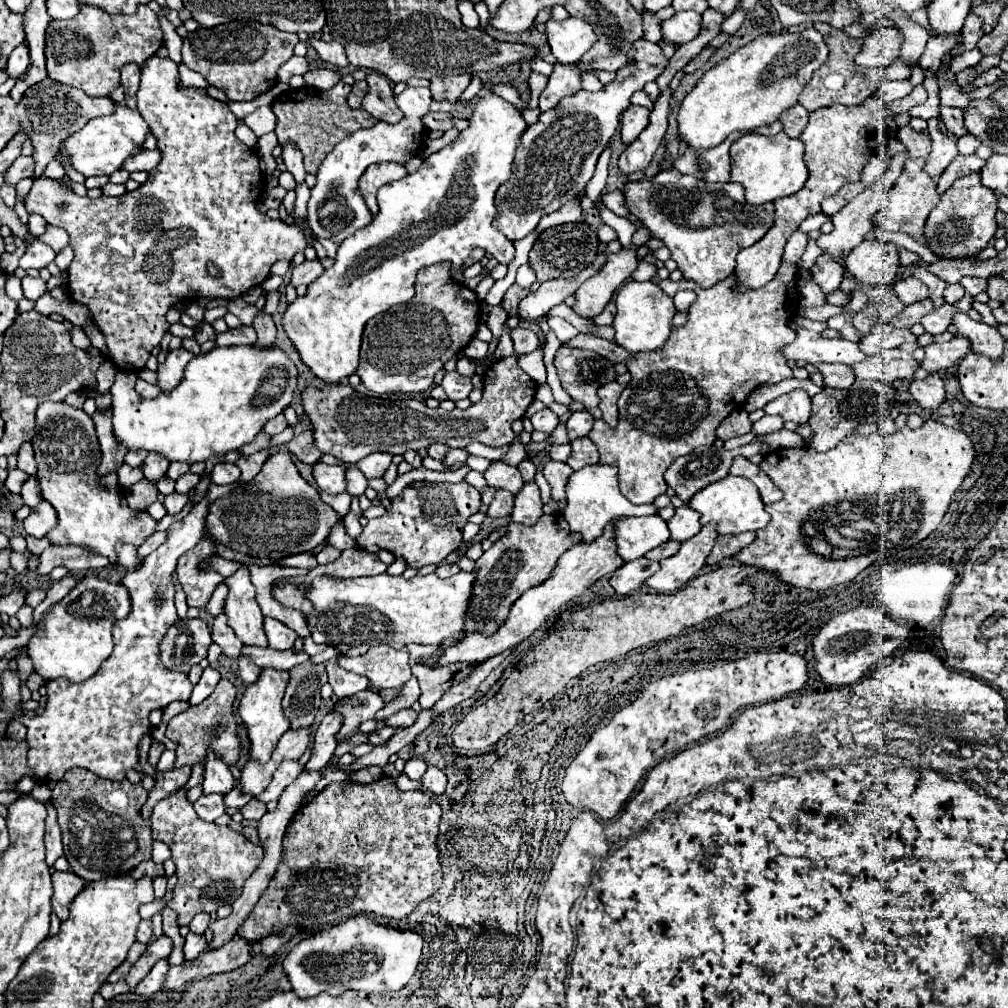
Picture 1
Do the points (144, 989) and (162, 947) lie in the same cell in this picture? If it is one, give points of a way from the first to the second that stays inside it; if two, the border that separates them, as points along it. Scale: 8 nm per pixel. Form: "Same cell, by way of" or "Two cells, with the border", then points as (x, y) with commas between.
Two cells, with the border (134, 991), (136, 989), (136, 986), (145, 977), (147, 977), (148, 972), (152, 970), (156, 962), (159, 962), (163, 959), (168, 959)

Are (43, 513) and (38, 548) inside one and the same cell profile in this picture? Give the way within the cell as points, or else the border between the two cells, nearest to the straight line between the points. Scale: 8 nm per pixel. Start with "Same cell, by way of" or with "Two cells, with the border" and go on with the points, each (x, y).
Two cells, with the border (24, 535), (30, 535), (34, 538), (39, 539), (47, 537)

